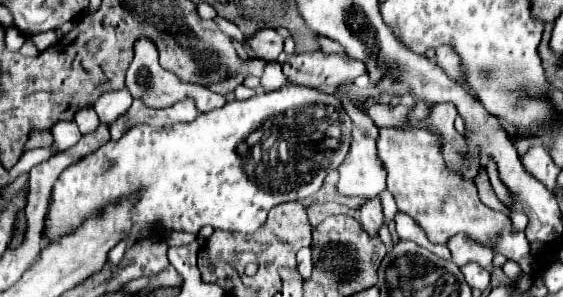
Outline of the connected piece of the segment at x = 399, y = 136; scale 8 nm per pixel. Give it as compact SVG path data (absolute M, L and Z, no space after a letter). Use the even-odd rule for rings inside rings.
M380 128L376 146L380 160L388 170L388 190L392 192L398 210L412 216L432 242L446 244L448 238L462 232L484 246L494 246L508 260L516 262L530 278L536 276L536 258L530 254L526 236L522 232L512 234L510 218L504 212L496 212L480 202L472 180L448 170L442 156L442 142L436 136L416 128Z

